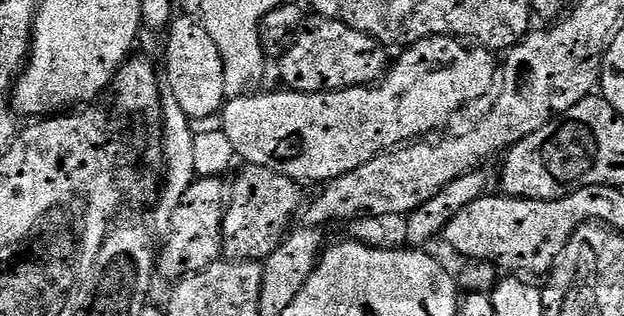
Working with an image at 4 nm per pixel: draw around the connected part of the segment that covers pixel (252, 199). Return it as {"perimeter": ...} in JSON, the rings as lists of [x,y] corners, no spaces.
{"perimeter":[[[245,164],[244,170],[236,177],[236,182],[230,185],[230,192],[226,197],[224,222],[222,223],[222,243],[220,244],[223,256],[230,261],[259,261],[263,262],[283,243],[293,228],[292,216],[299,214],[301,186],[294,179],[276,173],[266,167]]]}

